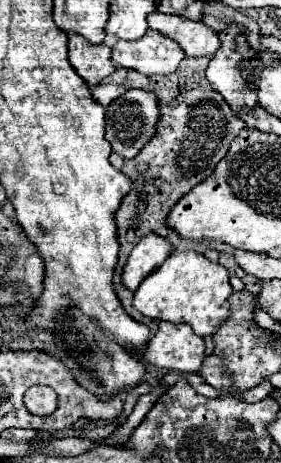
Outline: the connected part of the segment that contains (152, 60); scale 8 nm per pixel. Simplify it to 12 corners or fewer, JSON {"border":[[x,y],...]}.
{"border":[[158,31],[112,47],[116,65],[144,75],[174,73],[186,57]]}

